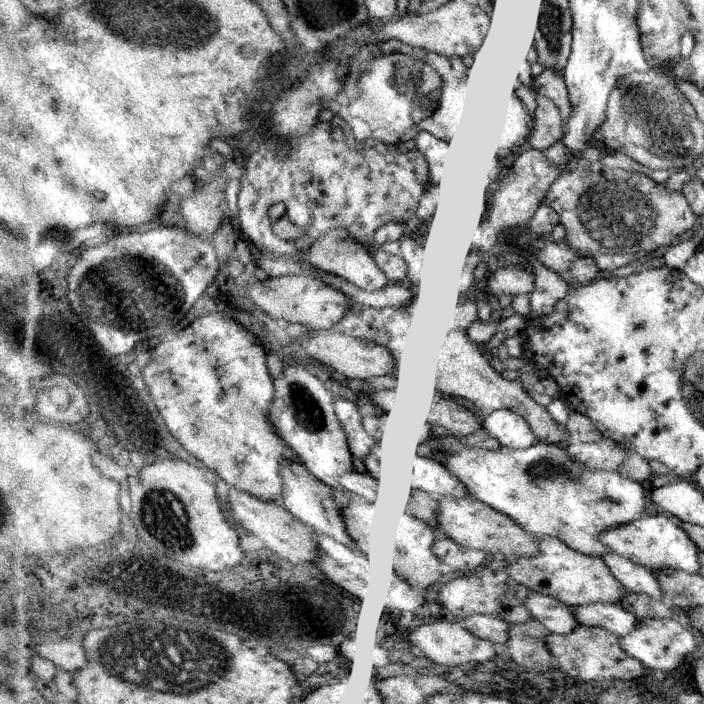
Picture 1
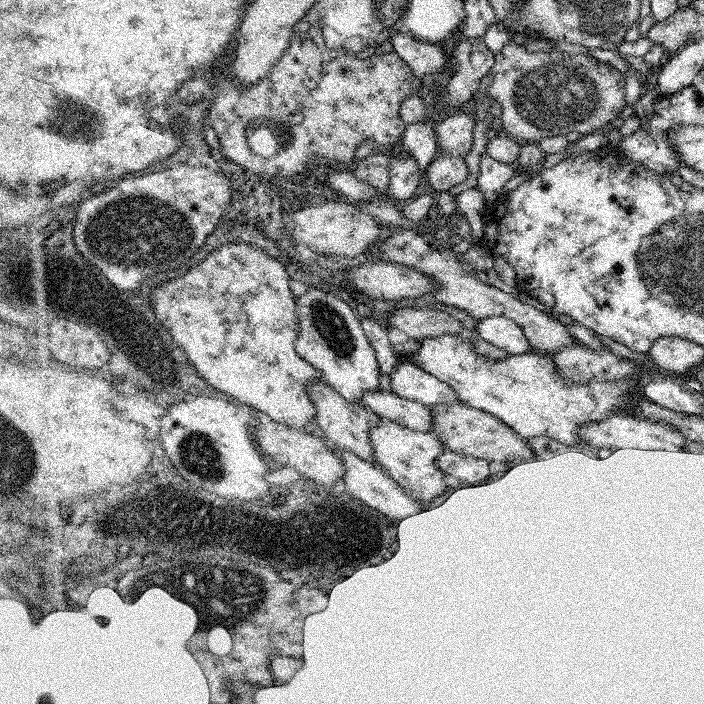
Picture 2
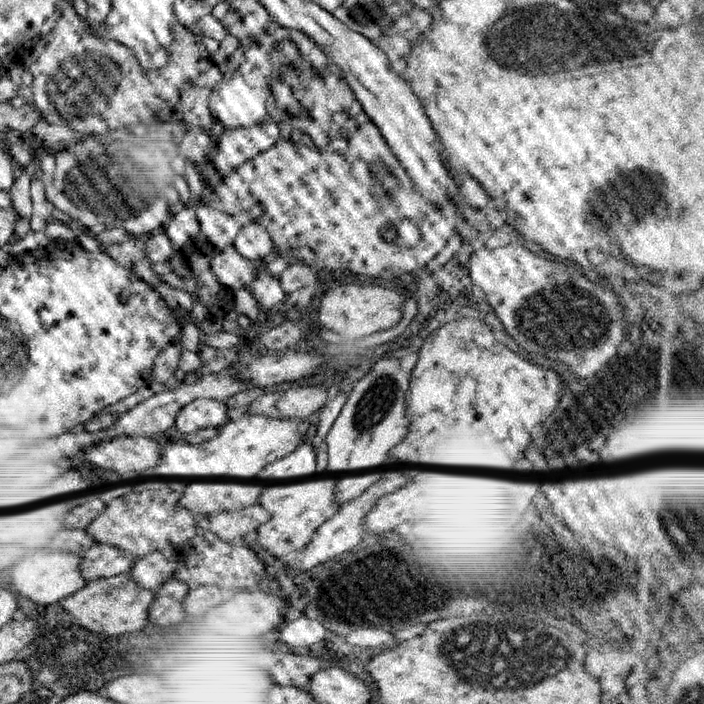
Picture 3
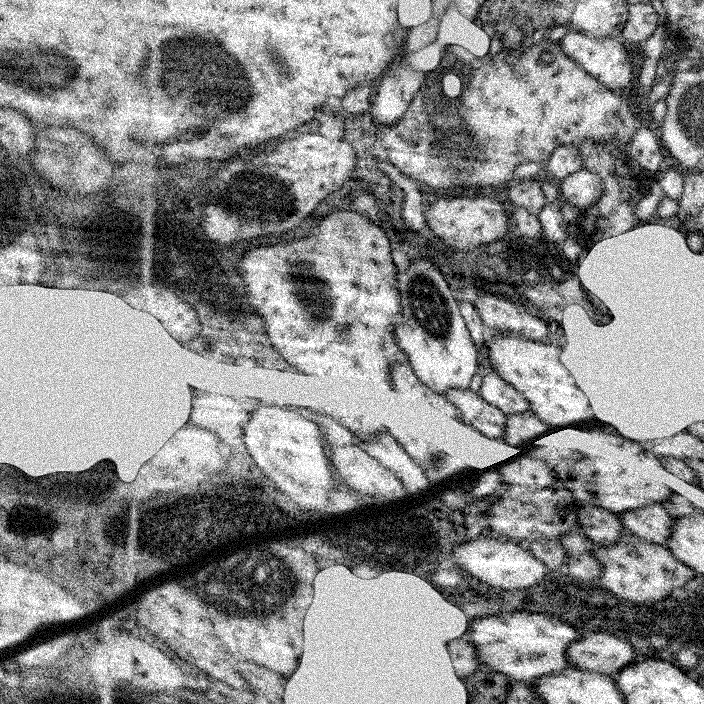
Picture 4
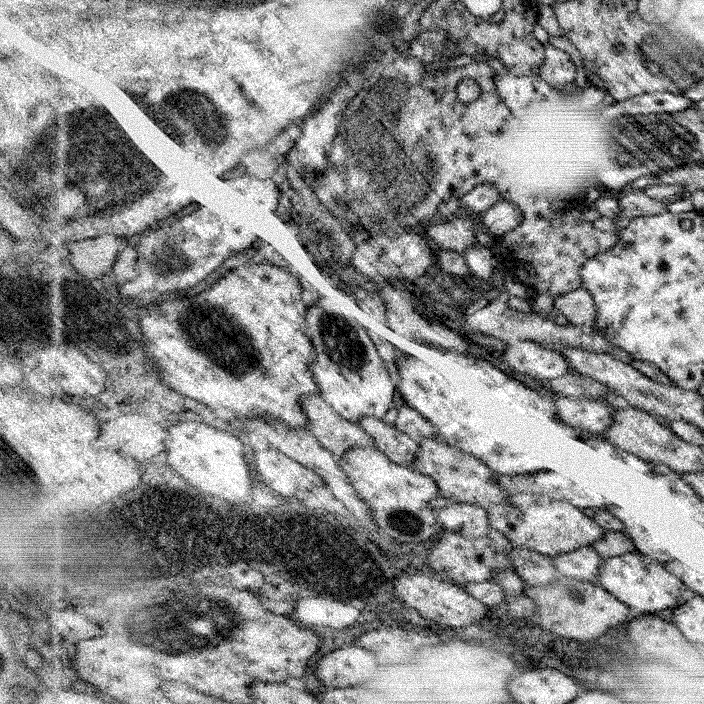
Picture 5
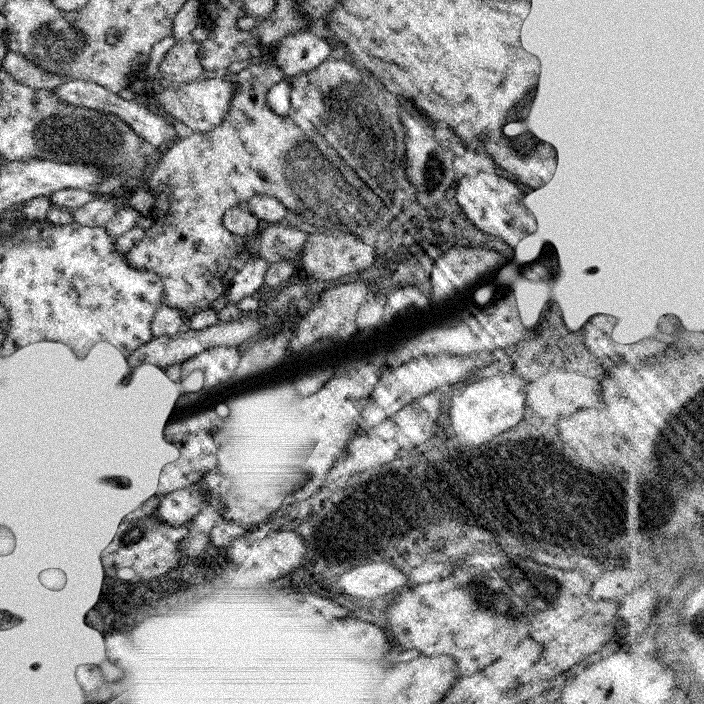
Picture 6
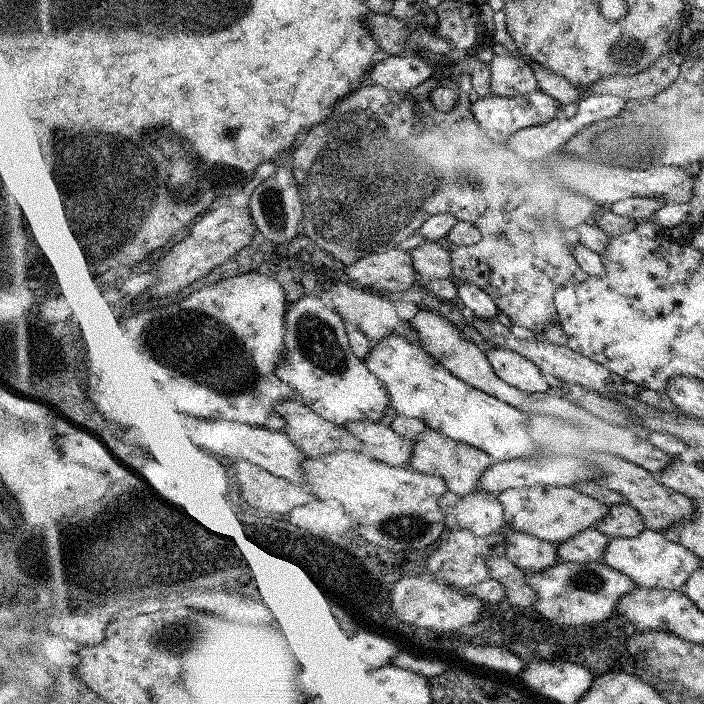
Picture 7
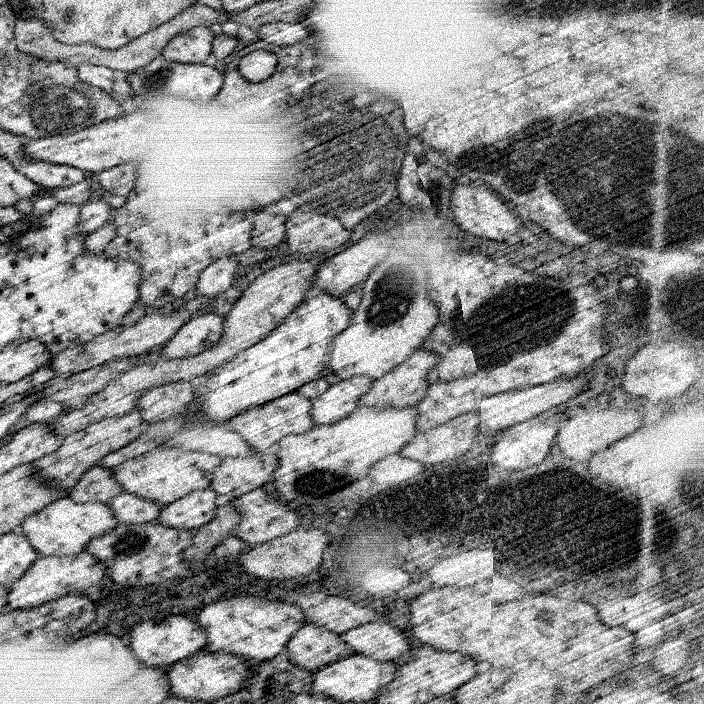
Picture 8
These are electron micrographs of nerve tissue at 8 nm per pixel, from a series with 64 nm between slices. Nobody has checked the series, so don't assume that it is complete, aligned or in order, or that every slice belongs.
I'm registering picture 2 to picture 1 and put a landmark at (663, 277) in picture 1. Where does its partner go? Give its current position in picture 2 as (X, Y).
(601, 154)

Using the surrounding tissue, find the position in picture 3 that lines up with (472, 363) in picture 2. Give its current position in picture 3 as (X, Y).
(230, 448)

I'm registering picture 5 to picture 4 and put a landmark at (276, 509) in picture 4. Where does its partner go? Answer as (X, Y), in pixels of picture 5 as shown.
(206, 519)

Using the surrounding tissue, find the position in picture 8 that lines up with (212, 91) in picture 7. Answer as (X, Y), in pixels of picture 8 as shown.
(492, 75)

